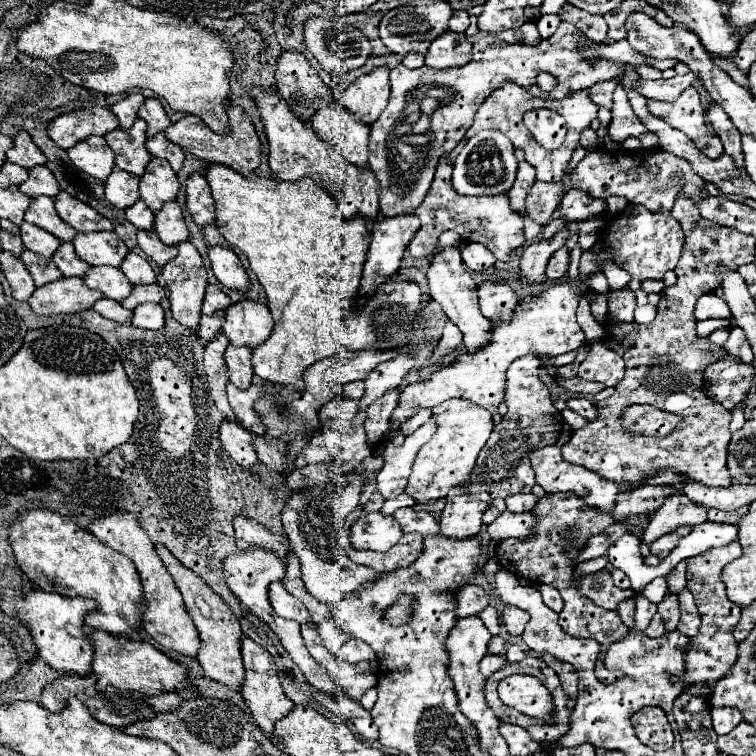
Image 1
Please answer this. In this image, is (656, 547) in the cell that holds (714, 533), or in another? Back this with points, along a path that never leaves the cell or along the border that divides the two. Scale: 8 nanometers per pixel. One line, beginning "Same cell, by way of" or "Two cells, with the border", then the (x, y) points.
Two cells, with the border (661, 559), (666, 559), (674, 551), (678, 541), (689, 534), (691, 527)

